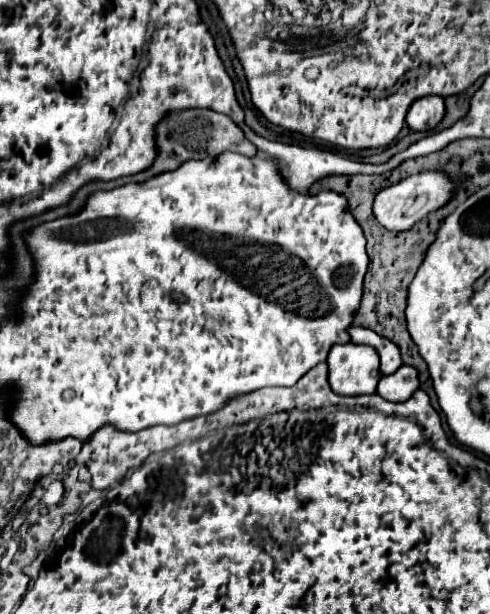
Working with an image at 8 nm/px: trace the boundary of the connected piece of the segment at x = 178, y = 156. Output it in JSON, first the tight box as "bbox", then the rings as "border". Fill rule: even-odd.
{"bbox":[123,109,257,183],"border":[[[211,109],[169,111],[155,127],[155,145],[157,145],[157,157],[155,157],[153,165],[147,171],[141,171],[131,177],[123,177],[125,183],[141,183],[141,181],[151,179],[153,175],[173,171],[183,161],[211,157],[211,155],[219,155],[223,151],[233,151],[233,153],[241,153],[247,157],[253,157],[257,153],[255,145],[245,139],[243,131],[229,117],[215,113]]]}

